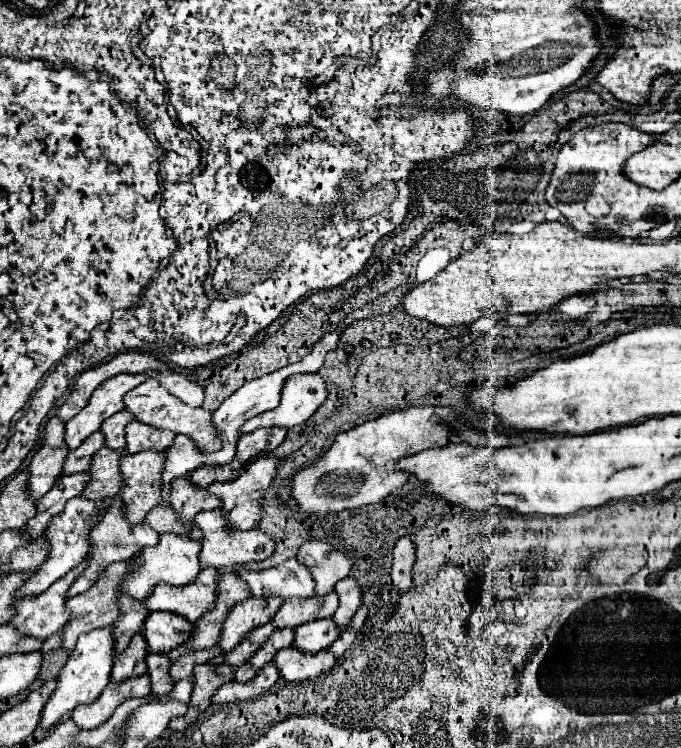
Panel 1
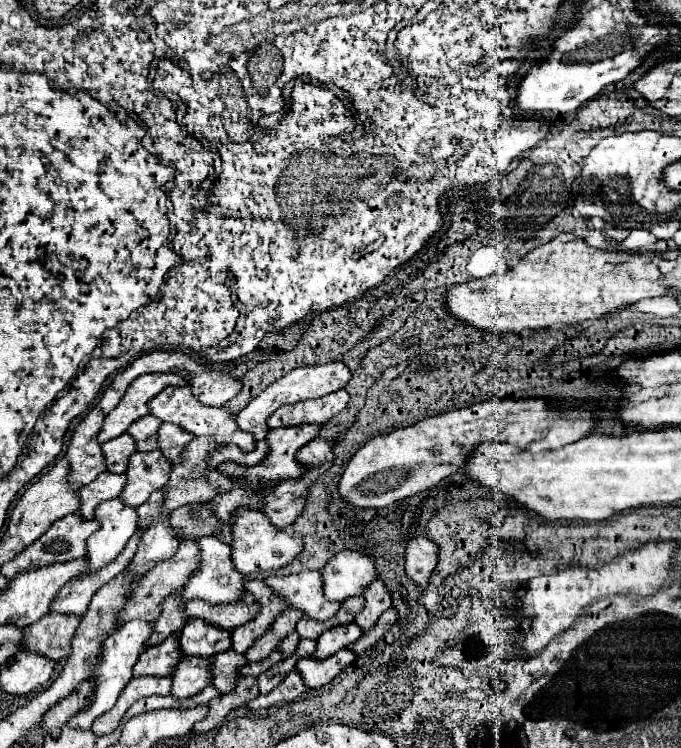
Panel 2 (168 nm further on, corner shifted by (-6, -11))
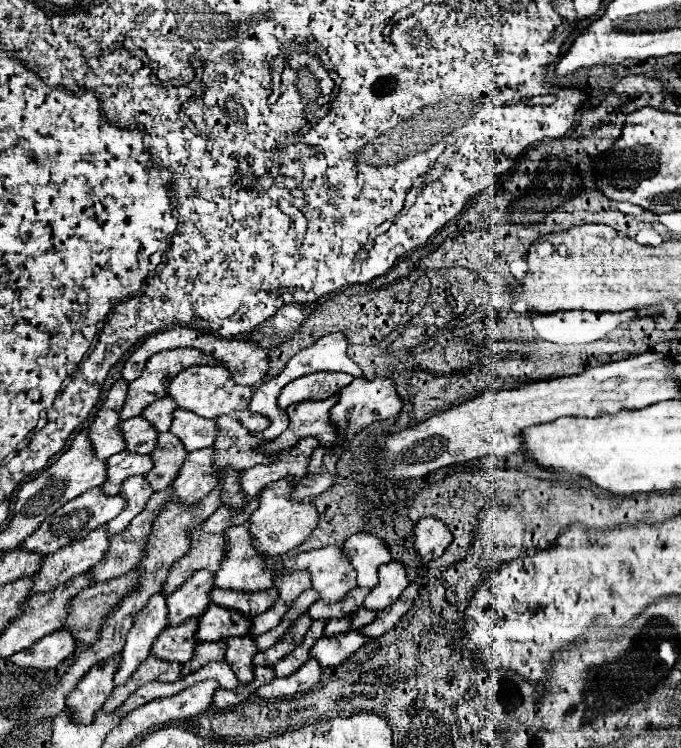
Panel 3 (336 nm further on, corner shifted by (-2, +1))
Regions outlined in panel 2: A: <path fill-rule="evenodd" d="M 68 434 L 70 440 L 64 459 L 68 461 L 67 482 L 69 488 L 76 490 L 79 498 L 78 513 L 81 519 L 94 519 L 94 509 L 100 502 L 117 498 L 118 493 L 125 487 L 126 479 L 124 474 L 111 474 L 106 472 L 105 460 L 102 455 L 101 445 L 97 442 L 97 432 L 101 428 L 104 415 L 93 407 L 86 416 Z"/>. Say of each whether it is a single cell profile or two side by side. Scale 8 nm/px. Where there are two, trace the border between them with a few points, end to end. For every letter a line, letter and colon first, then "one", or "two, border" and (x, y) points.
A: two, border (105, 471), (102, 471), (76, 491)

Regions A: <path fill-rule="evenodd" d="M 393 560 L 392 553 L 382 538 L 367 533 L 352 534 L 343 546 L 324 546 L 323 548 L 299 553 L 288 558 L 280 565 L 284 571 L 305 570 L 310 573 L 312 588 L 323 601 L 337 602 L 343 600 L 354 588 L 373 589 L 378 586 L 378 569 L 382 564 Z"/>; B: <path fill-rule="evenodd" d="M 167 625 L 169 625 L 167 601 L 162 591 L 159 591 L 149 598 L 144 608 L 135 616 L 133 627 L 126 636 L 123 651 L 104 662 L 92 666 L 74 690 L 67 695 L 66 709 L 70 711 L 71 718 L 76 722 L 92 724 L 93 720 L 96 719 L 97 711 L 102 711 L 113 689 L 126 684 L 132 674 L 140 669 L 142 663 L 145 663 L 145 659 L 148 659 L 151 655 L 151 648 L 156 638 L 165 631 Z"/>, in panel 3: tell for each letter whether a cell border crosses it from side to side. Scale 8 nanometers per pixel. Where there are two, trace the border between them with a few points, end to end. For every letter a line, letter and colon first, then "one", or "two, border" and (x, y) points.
A: two, border (342, 547), (342, 552), (349, 559), (354, 569), (358, 586)
B: two, border (120, 654), (119, 666), (113, 676), (113, 683), (116, 686)

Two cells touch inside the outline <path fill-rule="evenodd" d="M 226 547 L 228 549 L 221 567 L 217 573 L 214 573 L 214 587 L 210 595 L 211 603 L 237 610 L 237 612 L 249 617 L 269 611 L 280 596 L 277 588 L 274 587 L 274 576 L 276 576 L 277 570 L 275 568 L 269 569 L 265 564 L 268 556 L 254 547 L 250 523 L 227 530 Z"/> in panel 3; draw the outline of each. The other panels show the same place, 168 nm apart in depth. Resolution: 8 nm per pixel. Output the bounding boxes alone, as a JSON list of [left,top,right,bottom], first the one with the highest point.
[[214,523,277,592],[210,587,280,617]]

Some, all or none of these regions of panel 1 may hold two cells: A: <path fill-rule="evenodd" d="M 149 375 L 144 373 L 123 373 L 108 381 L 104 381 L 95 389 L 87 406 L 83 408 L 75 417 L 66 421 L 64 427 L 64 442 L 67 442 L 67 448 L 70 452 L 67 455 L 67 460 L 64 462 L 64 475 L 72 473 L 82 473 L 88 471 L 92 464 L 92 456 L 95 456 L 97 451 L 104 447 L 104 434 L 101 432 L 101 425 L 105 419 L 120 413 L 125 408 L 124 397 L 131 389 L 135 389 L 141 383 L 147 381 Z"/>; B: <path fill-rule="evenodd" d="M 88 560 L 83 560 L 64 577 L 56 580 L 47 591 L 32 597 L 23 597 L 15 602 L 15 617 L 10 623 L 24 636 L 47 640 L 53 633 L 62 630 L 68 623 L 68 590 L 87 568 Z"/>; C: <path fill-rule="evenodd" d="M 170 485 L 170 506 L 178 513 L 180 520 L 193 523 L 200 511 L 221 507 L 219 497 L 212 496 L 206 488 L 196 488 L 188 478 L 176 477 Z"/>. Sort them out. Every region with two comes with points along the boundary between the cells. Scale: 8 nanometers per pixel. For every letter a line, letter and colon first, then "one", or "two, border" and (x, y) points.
A: two, border (99, 430), (87, 436), (70, 450)
B: one
C: one

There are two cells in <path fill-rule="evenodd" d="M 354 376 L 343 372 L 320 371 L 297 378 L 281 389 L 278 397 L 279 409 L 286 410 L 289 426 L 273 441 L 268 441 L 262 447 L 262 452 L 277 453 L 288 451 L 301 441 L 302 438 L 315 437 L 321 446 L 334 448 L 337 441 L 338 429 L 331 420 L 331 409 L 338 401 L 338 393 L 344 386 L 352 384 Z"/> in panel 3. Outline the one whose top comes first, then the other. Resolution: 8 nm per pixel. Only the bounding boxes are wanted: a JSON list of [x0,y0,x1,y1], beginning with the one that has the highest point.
[[278,371,354,409],[262,396,339,453]]

